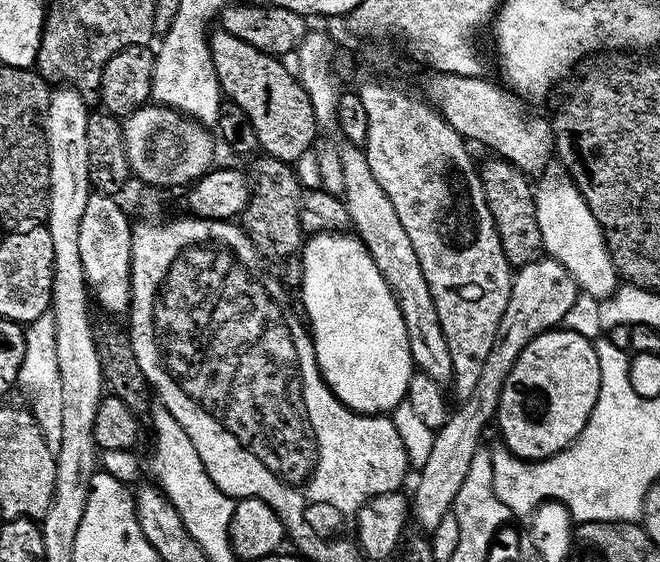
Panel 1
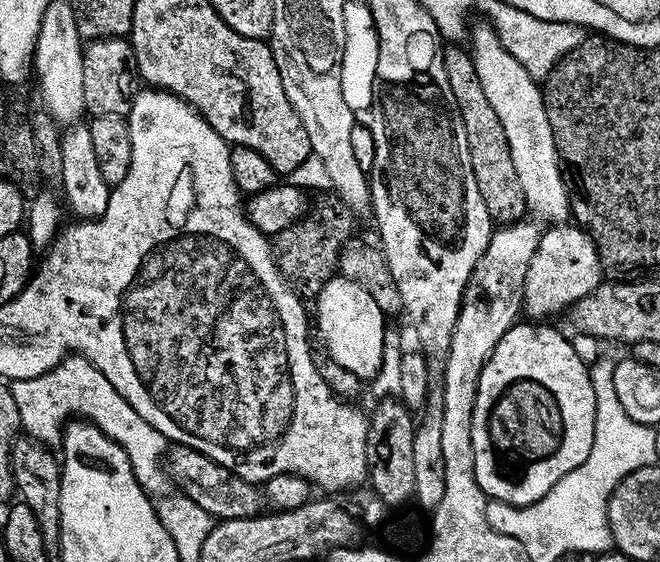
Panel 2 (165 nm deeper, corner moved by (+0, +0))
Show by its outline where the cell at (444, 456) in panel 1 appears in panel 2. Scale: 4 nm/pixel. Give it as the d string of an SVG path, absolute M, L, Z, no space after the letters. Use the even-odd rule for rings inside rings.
M572 222L545 227L526 274L523 311L527 315L529 312L532 318L548 318L544 316L552 316L555 312L567 313L573 304L594 291L601 281L600 254L592 237L583 228Z

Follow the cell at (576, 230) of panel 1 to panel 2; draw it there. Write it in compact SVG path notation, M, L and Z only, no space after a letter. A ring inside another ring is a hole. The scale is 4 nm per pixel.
M483 22L470 32L472 61L482 82L482 90L490 106L502 121L506 130L506 142L510 142L510 158L514 158L514 170L518 170L518 182L524 191L529 209L532 208L544 222L564 222L570 216L570 188L562 171L560 156L554 146L554 134L550 130L550 118L546 118L544 93L541 85L533 80L524 68L507 53L496 37L493 25Z

